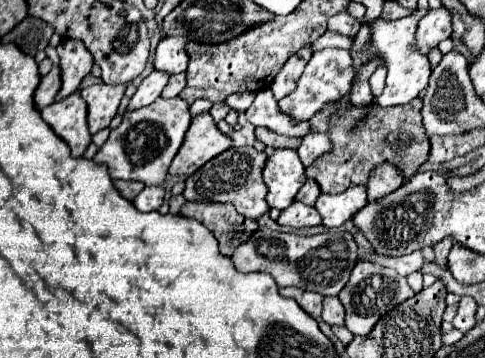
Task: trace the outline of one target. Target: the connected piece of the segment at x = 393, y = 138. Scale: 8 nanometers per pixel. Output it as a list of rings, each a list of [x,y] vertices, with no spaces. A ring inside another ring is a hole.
[[[414,98],[402,106],[380,106],[376,102],[368,106],[354,106],[348,104],[346,108],[338,110],[338,102],[326,104],[320,112],[316,112],[310,120],[312,132],[322,132],[330,136],[332,150],[322,154],[306,168],[308,178],[314,178],[322,192],[338,194],[344,192],[348,186],[354,184],[368,184],[368,176],[372,170],[382,164],[394,164],[404,178],[412,178],[418,168],[428,160],[430,142],[422,128],[422,98]]]

